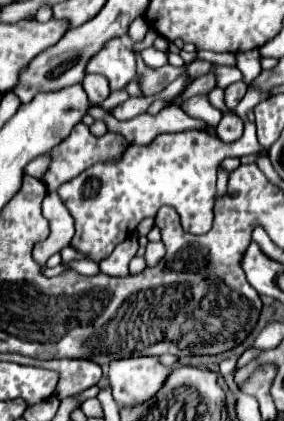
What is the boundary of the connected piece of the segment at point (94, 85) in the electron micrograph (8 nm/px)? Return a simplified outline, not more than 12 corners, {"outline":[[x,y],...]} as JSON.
{"outline":[[86,75],[82,87],[92,105],[110,95],[108,81]]}

